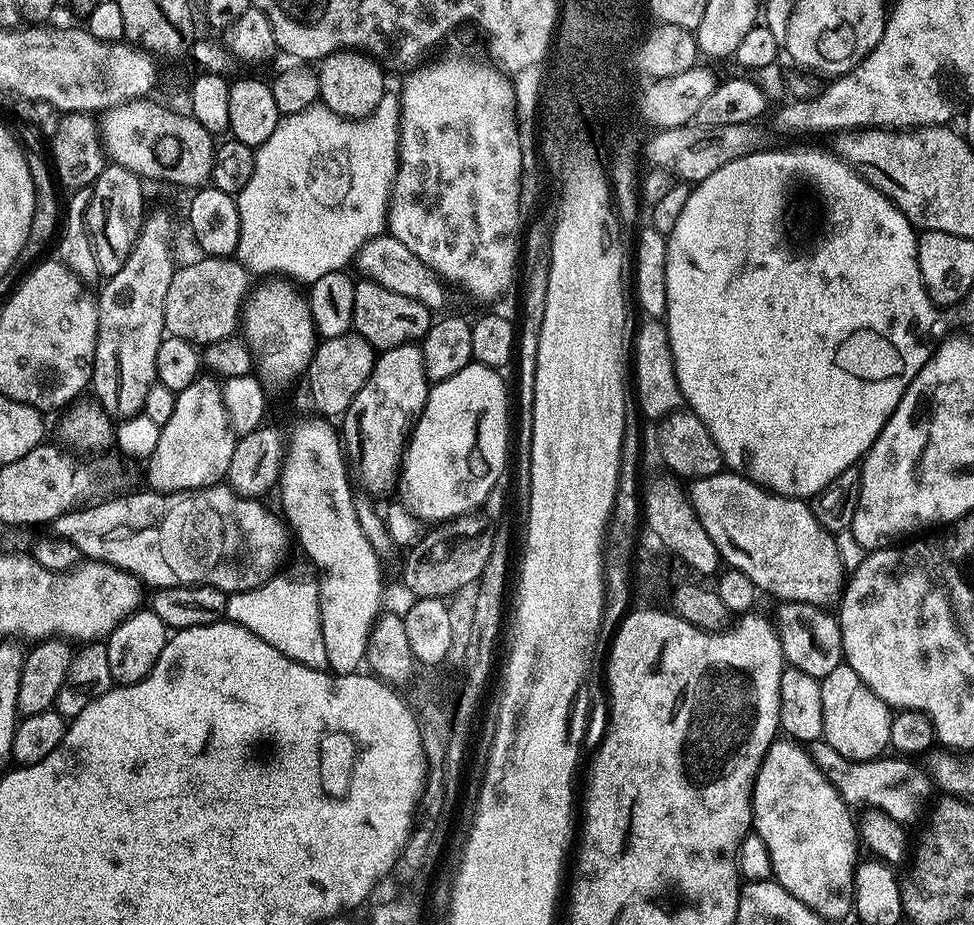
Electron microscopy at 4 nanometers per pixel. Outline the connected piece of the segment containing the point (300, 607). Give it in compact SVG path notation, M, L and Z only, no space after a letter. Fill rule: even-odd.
M277 574L248 592L229 595L224 614L231 623L241 624L243 628L250 630L250 634L262 638L262 642L286 654L286 658L302 666L321 670L328 668L326 642L322 638L320 625L318 584L315 579L299 580L296 576Z

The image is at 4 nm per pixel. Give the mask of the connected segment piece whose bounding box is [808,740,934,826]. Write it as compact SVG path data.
M823 740L813 741L808 749L812 761L822 769L824 776L835 786L849 807L864 805L867 809L885 813L896 823L905 826L919 816L934 789L934 782L925 769L919 769L910 763L913 761L900 756L852 760L843 758L838 750Z

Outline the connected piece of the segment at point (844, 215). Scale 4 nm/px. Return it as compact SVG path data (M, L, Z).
M776 148L773 152L761 150L746 158L726 162L726 166L722 166L722 170L714 170L714 174L710 174L708 180L699 181L691 189L686 206L679 214L672 232L666 236L668 242L668 249L666 250L666 298L668 299L666 327L672 347L676 377L680 383L680 393L684 395L684 404L703 422L706 430L710 430L718 450L724 455L725 465L731 471L747 476L749 480L760 485L761 488L767 488L769 492L777 492L780 496L793 498L817 496L826 486L830 486L830 482L834 482L834 478L838 478L838 474L842 474L842 470L857 467L863 461L865 454L870 450L870 446L878 438L880 431L883 430L884 423L894 414L902 394L906 394L910 382L914 382L914 378L922 370L922 366L926 366L926 362L934 351L934 339L932 340L934 305L928 296L928 291L924 288L924 279L920 277L920 267L916 257L917 229L913 228L911 222L900 213L900 209L891 200L887 200L875 186L869 184L863 176L859 176L845 160L840 159L831 151L828 152L823 152L820 148Z

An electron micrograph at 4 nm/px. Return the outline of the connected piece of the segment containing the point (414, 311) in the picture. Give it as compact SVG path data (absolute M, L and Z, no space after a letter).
M369 278L356 280L352 328L375 350L385 352L394 346L419 341L433 323L433 313L426 306L422 306L422 302L414 302L414 298L406 298L406 294L394 294L394 290L388 290L386 286Z

